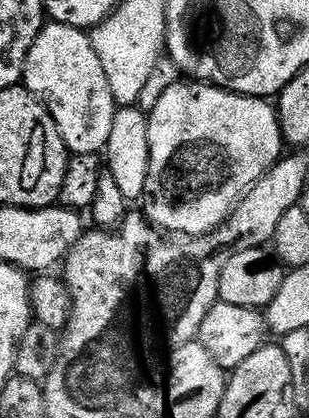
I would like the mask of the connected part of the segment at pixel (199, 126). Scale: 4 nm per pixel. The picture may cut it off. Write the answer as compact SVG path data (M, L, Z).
M178 81L163 89L158 100L148 108L149 160L139 207L154 227L166 233L205 235L214 231L255 181L273 168L283 154L283 140L276 106L268 98L240 95L213 83L185 82L189 83Z

